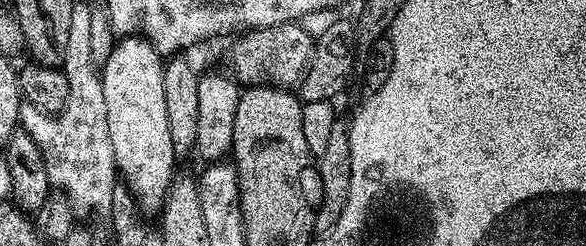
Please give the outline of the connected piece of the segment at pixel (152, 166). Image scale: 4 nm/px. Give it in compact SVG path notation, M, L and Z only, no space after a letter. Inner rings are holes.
M133 34L117 39L109 60L103 64L100 72L102 95L106 97L106 122L110 125L110 146L114 146L114 162L119 179L127 184L137 207L145 213L153 214L163 209L164 200L168 197L168 188L178 172L178 157L174 150L174 142L170 142L166 97L162 91L164 66L165 61L156 51L156 47L144 39L143 35Z

